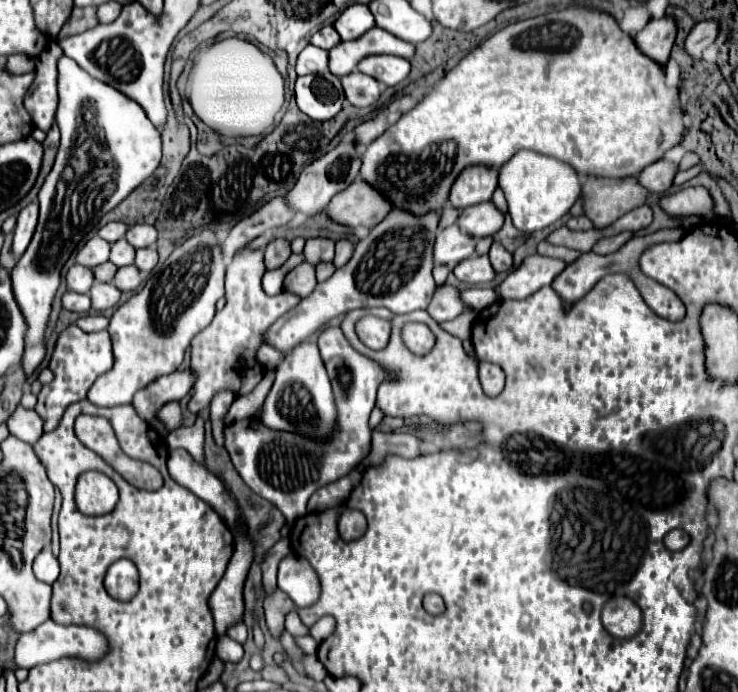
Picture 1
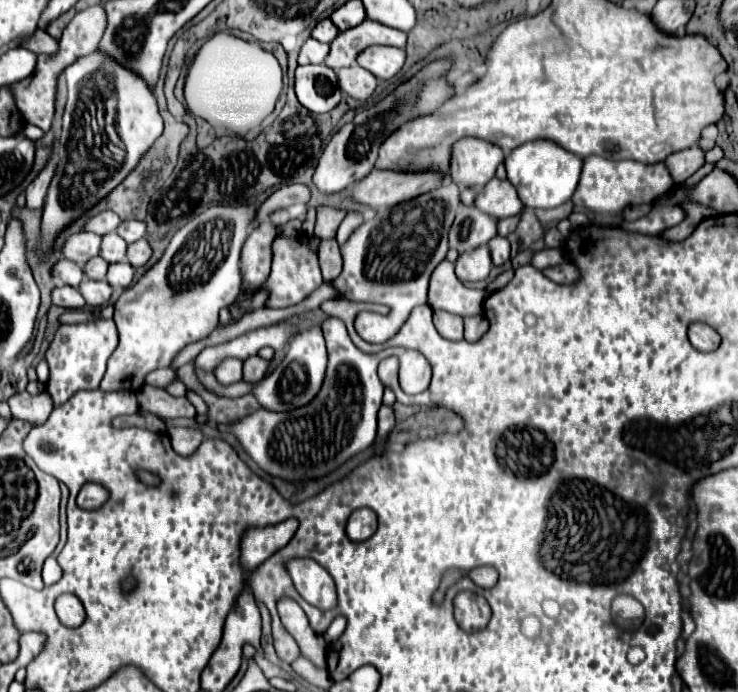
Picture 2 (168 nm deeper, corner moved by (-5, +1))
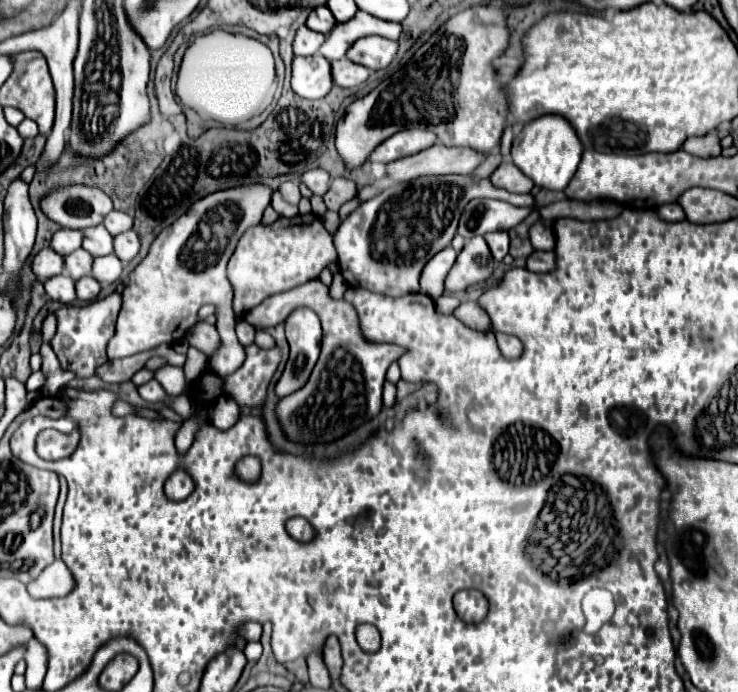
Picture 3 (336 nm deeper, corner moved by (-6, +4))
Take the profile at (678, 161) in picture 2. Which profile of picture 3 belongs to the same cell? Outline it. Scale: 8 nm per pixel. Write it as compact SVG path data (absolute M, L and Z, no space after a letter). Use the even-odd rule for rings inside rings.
M710 132L706 136L700 136L700 138L690 138L684 142L682 150L694 154L694 156L702 156L702 158L710 158L710 156L718 156L722 152L722 146L720 146L720 138L716 132Z

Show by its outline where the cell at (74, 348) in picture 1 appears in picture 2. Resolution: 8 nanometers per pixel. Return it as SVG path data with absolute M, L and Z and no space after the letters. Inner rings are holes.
M97 319L91 323L77 323L77 325L61 325L55 333L53 343L47 349L47 363L49 363L49 381L45 385L47 393L53 399L53 407L63 405L69 397L83 389L97 389L107 359L117 347L117 329L113 319Z

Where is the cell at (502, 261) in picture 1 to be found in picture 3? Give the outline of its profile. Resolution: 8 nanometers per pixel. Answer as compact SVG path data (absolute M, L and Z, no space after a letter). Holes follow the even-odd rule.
M490 232L484 238L492 250L494 260L502 262L502 258L508 254L508 232Z

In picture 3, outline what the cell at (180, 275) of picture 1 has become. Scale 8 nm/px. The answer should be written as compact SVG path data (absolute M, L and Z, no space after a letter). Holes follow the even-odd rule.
M250 184L250 186L218 190L218 192L204 196L202 200L196 200L180 218L174 220L174 224L164 228L152 242L146 258L130 272L128 286L122 292L124 302L122 302L122 310L120 310L120 316L116 322L116 334L108 342L108 358L114 360L114 358L132 356L132 354L150 350L162 342L176 342L176 340L184 338L184 334L198 322L200 306L214 304L216 318L218 318L216 328L220 330L222 346L214 354L210 368L222 376L238 370L238 366L242 366L242 362L244 362L244 348L238 342L236 332L234 332L236 318L232 312L232 288L230 288L230 282L226 280L226 264L228 264L240 236L244 234L244 230L254 224L260 224L262 212L270 204L270 198L272 198L272 188L266 184Z

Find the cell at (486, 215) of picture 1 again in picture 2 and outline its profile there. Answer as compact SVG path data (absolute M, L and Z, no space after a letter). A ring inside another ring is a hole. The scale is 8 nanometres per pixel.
M491 179L491 183L477 193L475 207L479 207L495 219L519 215L519 211L523 209L521 201L517 199L517 191L513 191L511 183L499 179Z

